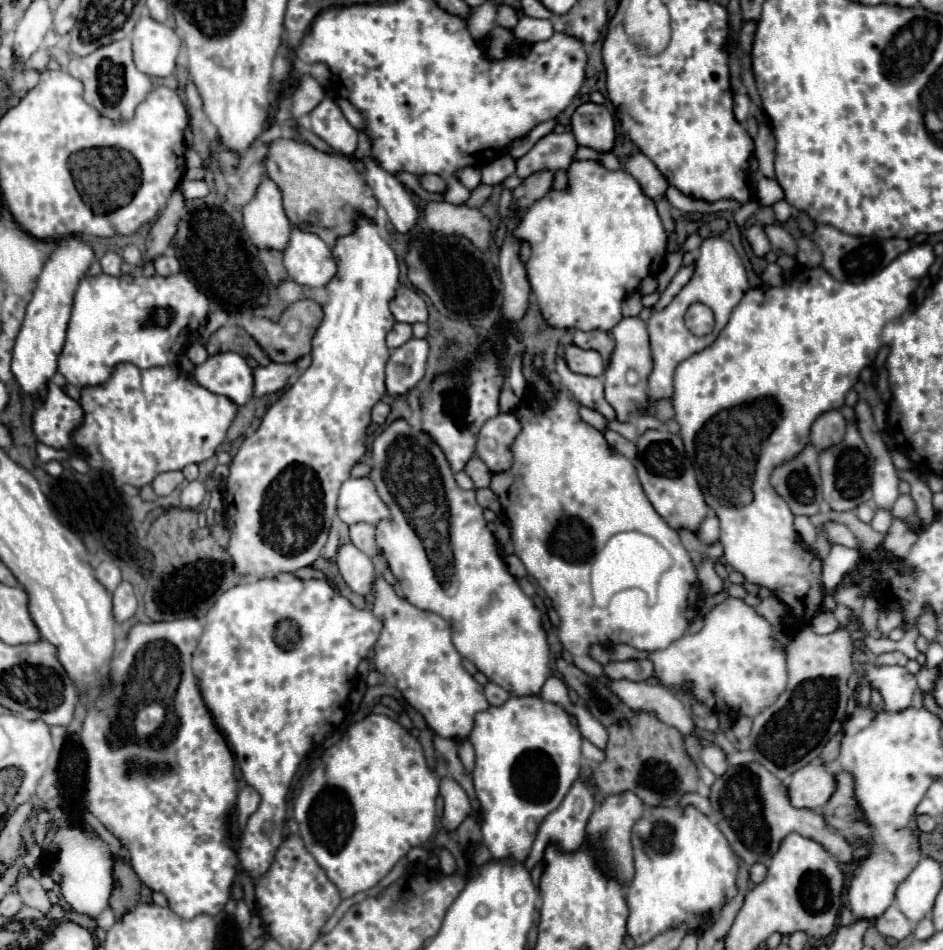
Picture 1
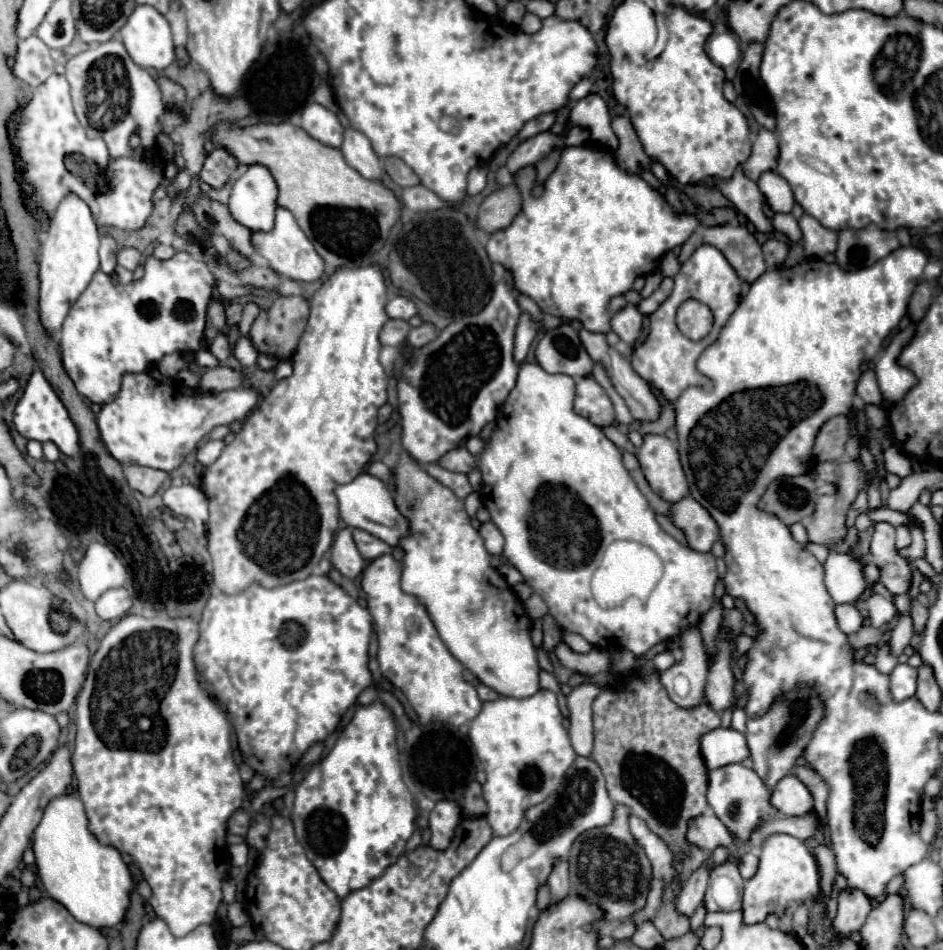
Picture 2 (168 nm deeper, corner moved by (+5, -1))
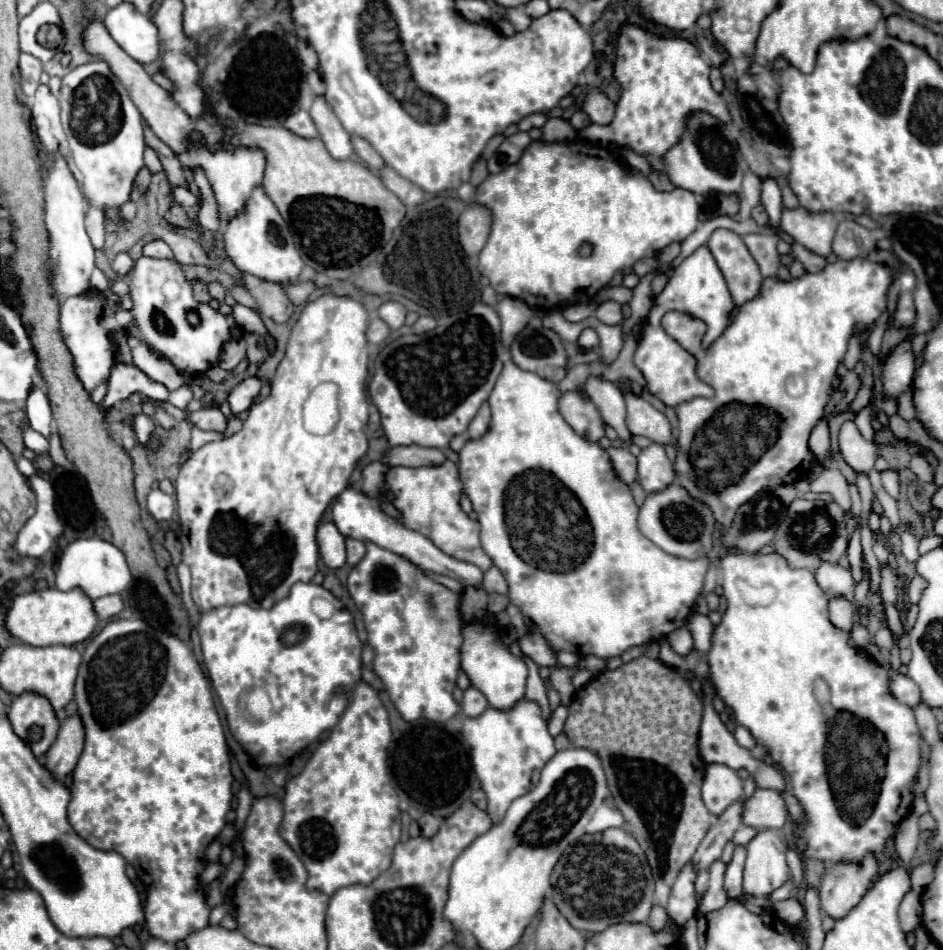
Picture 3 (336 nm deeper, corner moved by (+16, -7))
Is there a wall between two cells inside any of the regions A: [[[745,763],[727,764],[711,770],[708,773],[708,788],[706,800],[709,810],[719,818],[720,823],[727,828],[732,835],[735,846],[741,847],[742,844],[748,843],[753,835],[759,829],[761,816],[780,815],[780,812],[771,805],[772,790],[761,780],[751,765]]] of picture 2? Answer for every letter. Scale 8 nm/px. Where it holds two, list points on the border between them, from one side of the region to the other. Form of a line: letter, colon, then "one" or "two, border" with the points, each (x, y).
A: one

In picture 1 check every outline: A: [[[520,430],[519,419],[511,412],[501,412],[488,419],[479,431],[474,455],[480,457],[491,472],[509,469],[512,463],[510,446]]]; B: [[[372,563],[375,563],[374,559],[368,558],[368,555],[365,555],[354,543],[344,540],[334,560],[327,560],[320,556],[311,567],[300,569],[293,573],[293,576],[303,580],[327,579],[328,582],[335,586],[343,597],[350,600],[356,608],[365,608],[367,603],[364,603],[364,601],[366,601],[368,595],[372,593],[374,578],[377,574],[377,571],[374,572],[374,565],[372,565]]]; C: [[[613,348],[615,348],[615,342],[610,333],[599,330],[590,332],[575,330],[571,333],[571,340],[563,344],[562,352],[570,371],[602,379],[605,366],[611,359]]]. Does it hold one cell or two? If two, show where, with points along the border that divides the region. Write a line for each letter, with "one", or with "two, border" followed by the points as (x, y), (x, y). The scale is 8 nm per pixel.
A: one
B: two, border (334, 560), (345, 584), (354, 592), (366, 597)
C: two, border (571, 339), (581, 348), (595, 349), (603, 358), (605, 364)

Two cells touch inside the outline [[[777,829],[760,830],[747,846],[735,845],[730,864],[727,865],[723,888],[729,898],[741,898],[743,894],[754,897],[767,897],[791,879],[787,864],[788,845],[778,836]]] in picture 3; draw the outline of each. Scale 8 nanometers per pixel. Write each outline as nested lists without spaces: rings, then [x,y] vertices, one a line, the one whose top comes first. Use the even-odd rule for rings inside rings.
[[[777,829],[760,830],[746,847],[743,891],[754,897],[767,897],[791,879],[787,864],[788,845]]]
[[[735,845],[730,864],[727,865],[723,888],[729,898],[741,898],[743,896],[743,870],[747,858],[747,849],[741,845]]]

